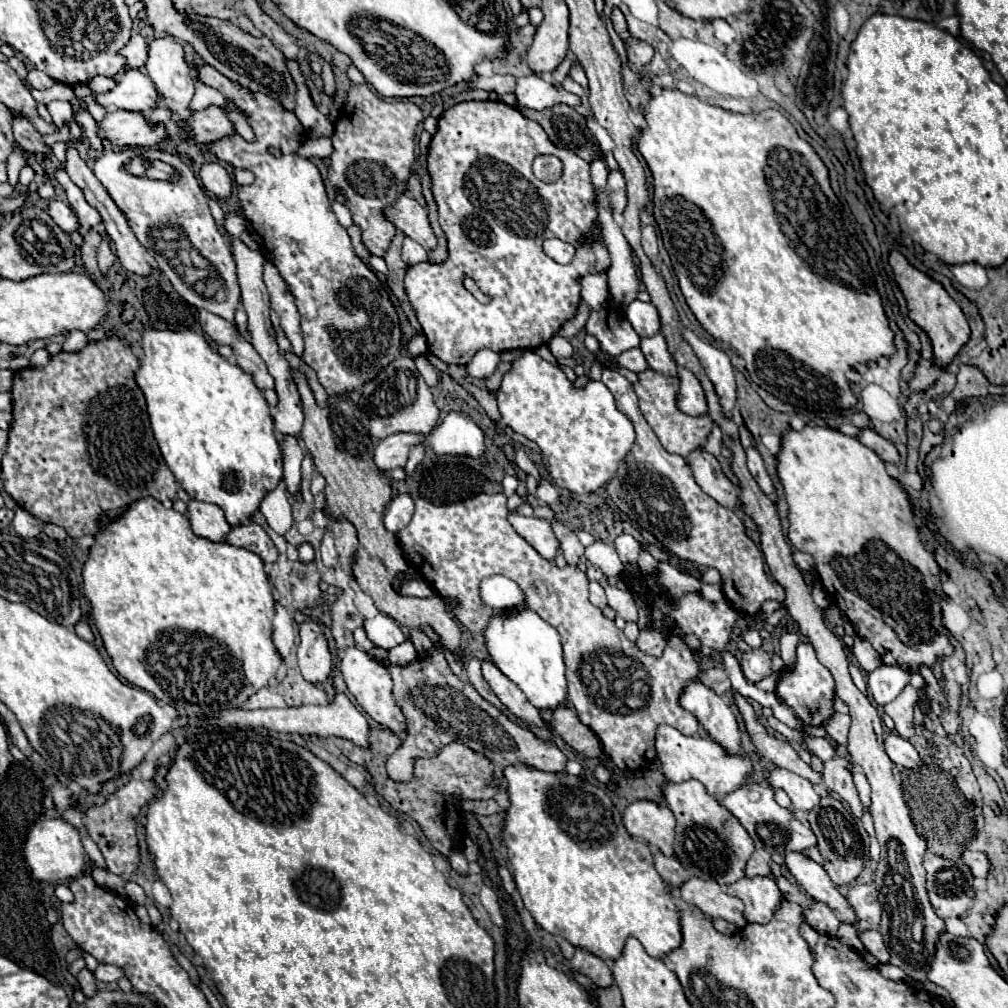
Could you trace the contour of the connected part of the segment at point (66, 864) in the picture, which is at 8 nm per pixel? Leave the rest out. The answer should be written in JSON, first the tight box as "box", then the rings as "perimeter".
{"box":[23,817,87,883],"perimeter":[[[61,817],[43,819],[29,831],[29,839],[23,845],[25,865],[37,881],[45,883],[59,883],[81,875],[87,867],[87,855],[81,845],[79,833]]]}

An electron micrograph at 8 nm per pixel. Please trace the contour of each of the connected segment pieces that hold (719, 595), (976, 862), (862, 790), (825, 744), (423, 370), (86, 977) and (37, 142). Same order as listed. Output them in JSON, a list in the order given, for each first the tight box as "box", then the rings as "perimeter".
[{"box":[701,584,724,602],"perimeter":[[[702,584],[701,595],[710,602],[717,602],[724,597],[722,586],[719,584]]]},{"box":[961,851,989,877],"perimeter":[[[963,851],[961,859],[963,859],[963,863],[971,869],[971,873],[973,873],[975,877],[987,877],[987,871],[989,871],[989,861],[987,861],[987,855],[985,855],[985,853]]]},{"box":[855,773,871,811],"perimeter":[[[855,773],[855,787],[857,787],[857,793],[861,797],[863,809],[869,811],[871,809],[871,789],[869,789],[869,783],[867,783],[863,773]]]},{"box":[803,733,837,759],"perimeter":[[[803,733],[803,737],[805,737],[805,747],[807,747],[813,755],[817,755],[819,759],[833,759],[833,757],[835,757],[837,749],[835,749],[835,745],[831,745],[827,739],[819,739],[819,737],[807,735],[807,733]]]},{"box":[413,353,439,387],"perimeter":[[[423,353],[423,355],[415,357],[413,361],[415,361],[415,367],[417,367],[417,371],[423,375],[425,383],[427,383],[429,387],[435,387],[435,385],[437,385],[437,379],[439,379],[439,371],[437,371],[437,369],[435,369],[435,367],[429,363],[427,355]]]},{"box":[77,969,97,997],"perimeter":[[[83,969],[79,975],[77,975],[77,981],[85,993],[85,997],[93,997],[97,993],[97,987],[95,987],[95,977],[89,969]]]},{"box":[13,117,51,159],"perimeter":[[[17,117],[13,121],[13,133],[15,133],[15,141],[29,153],[33,153],[37,159],[49,159],[51,157],[51,147],[43,141],[43,135],[35,129],[35,125],[25,119],[25,117]]]}]

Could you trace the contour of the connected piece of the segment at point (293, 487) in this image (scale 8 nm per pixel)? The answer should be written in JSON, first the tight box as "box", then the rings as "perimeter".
{"box":[283,437,303,497],"perimeter":[[[285,437],[283,443],[283,481],[287,485],[287,491],[297,497],[301,489],[301,459],[303,451],[297,437]]]}

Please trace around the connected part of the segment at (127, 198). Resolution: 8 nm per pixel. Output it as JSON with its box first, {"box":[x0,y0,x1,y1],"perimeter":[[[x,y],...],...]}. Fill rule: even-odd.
{"box":[93,149,241,325],"perimeter":[[[127,149],[119,153],[105,151],[103,157],[95,161],[93,173],[109,191],[115,205],[123,211],[137,241],[157,261],[159,269],[171,281],[175,291],[193,307],[207,309],[233,325],[235,309],[241,301],[241,291],[235,275],[235,261],[211,217],[205,191],[201,189],[193,171],[175,155],[157,149],[155,151]],[[137,157],[149,163],[153,159],[159,159],[171,165],[175,171],[169,177],[169,181],[137,177],[131,173],[131,167],[133,163],[137,163]],[[197,253],[203,257],[203,265],[197,261],[199,259]]]}

